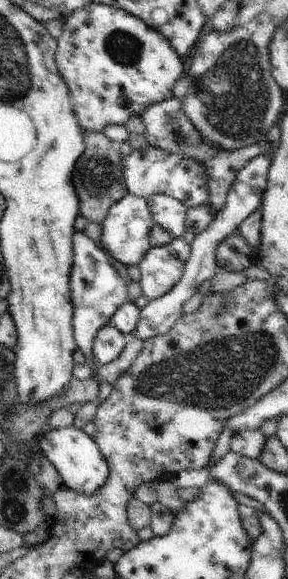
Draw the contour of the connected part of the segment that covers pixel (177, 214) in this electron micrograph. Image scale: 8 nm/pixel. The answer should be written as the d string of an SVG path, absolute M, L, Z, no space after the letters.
M157 194L147 200L155 225L160 225L173 238L182 238L185 233L187 211L184 203L167 194Z

